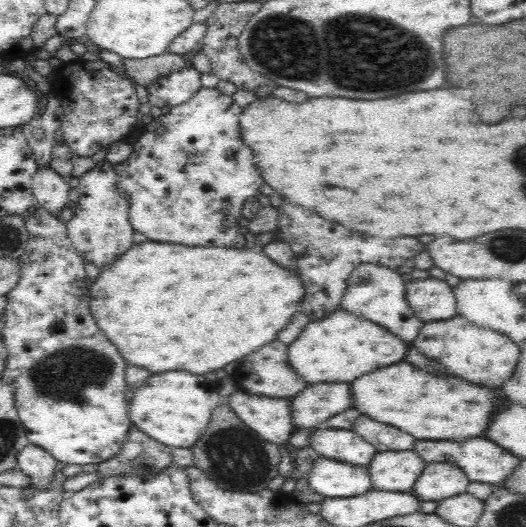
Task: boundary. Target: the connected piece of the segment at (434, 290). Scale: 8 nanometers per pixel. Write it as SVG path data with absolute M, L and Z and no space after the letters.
M423 278L405 283L405 301L422 324L449 320L457 311L453 288L444 280Z

